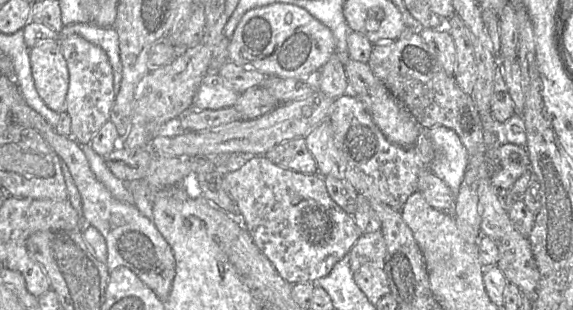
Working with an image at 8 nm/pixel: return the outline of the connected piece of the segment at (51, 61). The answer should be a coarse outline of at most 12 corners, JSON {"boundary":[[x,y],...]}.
{"boundary":[[60,43],[30,49],[40,97],[66,111],[70,76]]}

